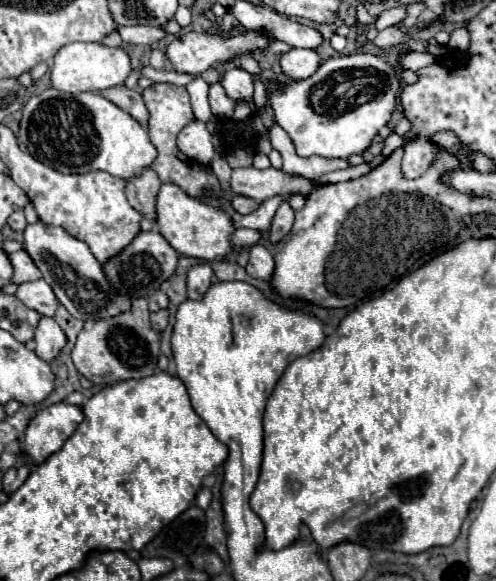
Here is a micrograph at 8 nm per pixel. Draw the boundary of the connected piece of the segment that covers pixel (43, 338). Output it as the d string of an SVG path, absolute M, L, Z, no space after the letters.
M42 317L36 327L34 341L36 341L34 349L36 355L40 355L40 359L44 359L46 363L52 363L66 343L66 335L52 317Z

